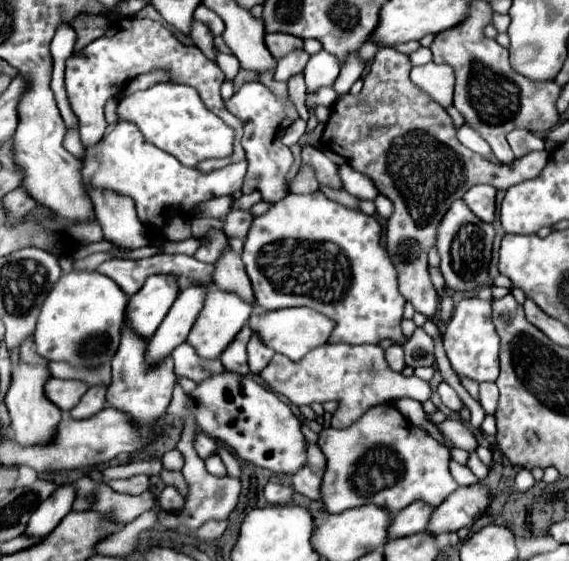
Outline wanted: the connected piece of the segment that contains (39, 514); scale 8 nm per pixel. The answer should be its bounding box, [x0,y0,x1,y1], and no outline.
[26,483,76,537]

